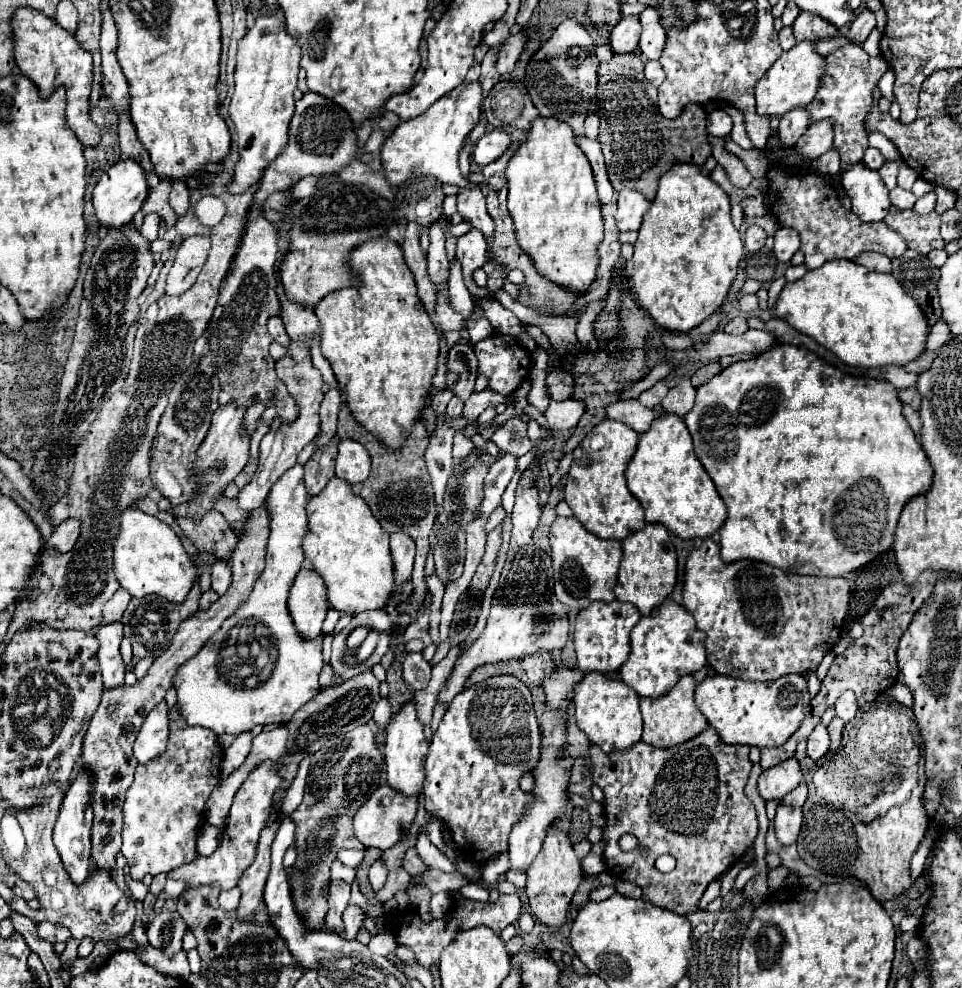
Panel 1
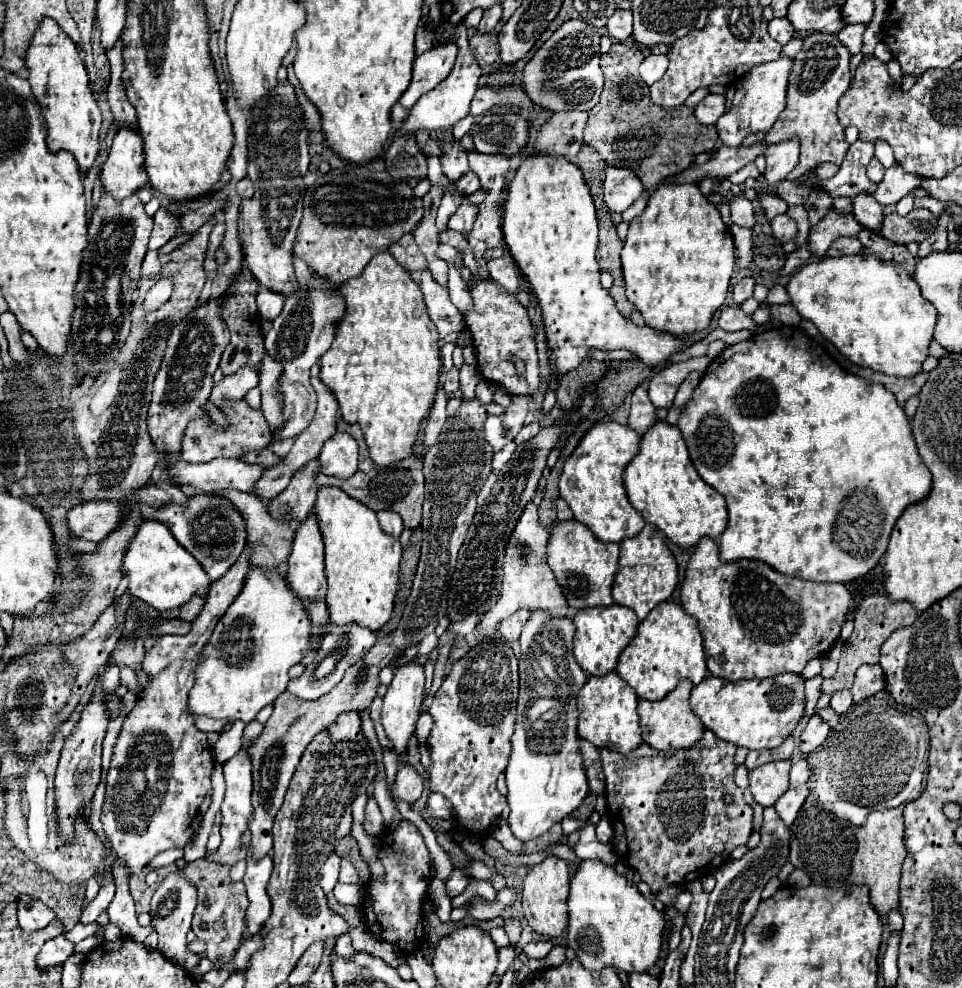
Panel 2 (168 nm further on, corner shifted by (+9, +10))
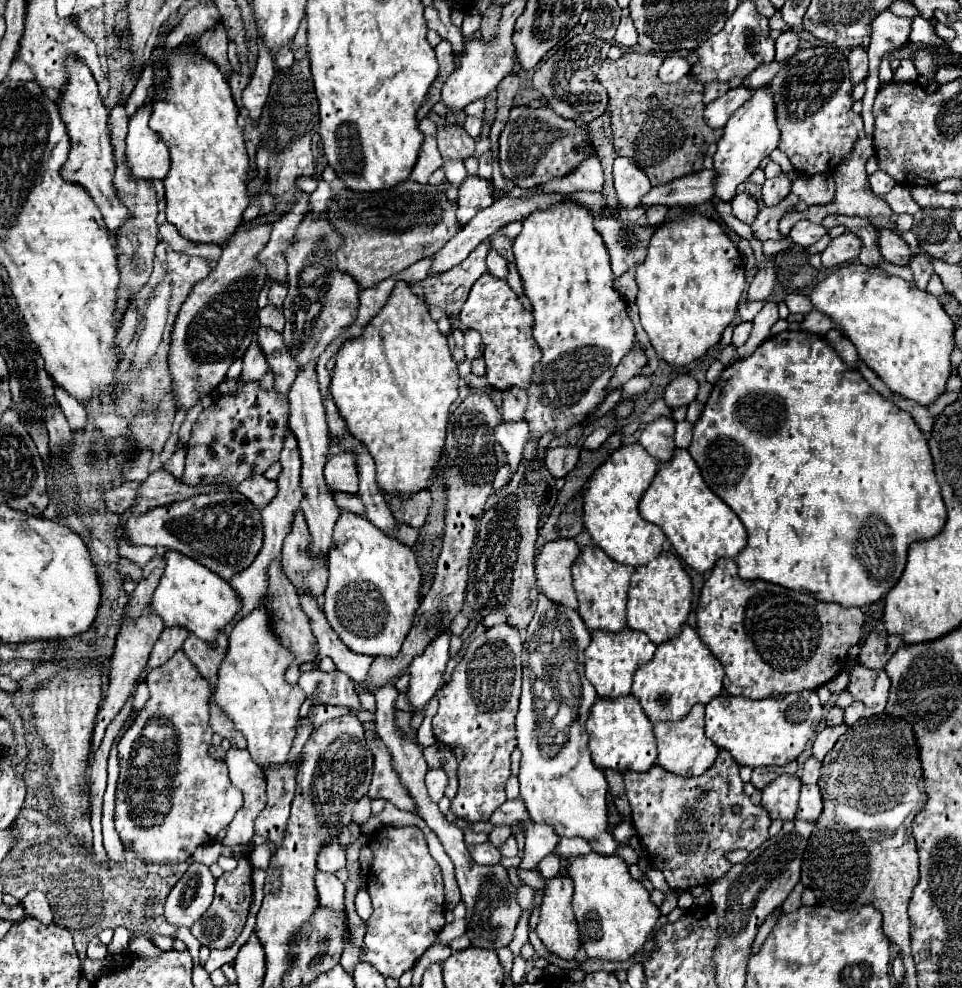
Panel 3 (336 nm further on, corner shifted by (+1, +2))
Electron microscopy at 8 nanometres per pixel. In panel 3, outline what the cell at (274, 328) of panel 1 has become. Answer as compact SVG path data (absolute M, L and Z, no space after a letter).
M270 283L270 293L268 293L268 299L272 305L276 307L282 307L284 303L284 297L286 297L286 285L284 283Z

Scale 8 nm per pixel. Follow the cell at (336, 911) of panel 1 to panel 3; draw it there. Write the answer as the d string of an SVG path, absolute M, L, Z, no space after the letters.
M330 839L322 845L322 851L318 853L318 869L326 873L336 873L346 865L344 849L340 847L338 839Z

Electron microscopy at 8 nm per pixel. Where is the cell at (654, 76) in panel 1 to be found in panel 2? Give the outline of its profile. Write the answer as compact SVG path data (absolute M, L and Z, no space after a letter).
M646 55L640 65L640 75L648 85L652 85L666 73L666 67L668 67L668 63L666 63L664 55Z

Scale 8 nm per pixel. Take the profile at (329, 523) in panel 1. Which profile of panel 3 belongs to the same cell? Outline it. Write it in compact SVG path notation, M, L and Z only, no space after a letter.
M342 513L340 519L336 521L332 547L328 551L328 571L330 579L324 593L326 597L324 613L330 627L340 637L340 641L350 651L360 655L388 655L388 657L398 655L402 641L412 627L416 609L420 607L422 573L418 569L412 549L388 537L384 531L376 529L368 519L354 513Z

